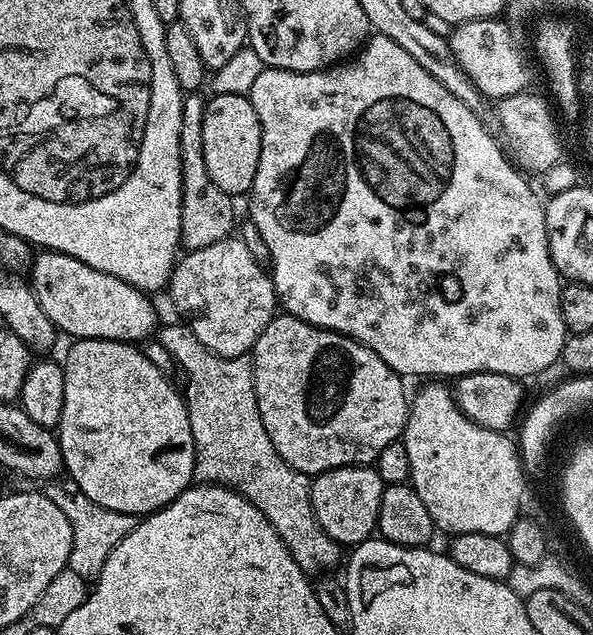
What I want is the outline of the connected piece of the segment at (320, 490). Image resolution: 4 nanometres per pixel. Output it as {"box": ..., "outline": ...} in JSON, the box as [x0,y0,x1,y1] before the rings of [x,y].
{"box":[310,465,383,547],"outline":[[[345,465],[317,474],[310,483],[312,511],[320,527],[343,547],[353,547],[371,540],[378,528],[378,512],[383,483],[377,468],[364,465]]]}

